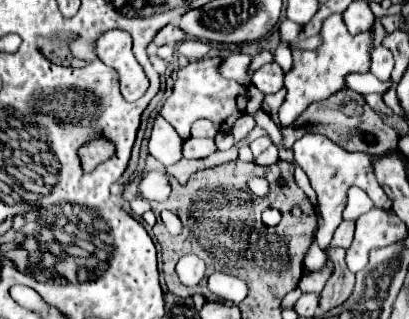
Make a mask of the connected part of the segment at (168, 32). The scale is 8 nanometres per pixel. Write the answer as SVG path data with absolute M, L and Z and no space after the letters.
M169 24L169 26L165 26L165 28L155 36L155 40L153 40L153 42L155 42L157 46L169 44L169 42L171 42L171 44L175 44L175 42L183 40L183 38L179 38L179 36L183 36L183 32L181 32L179 28L175 28L175 26L171 26L171 24Z

